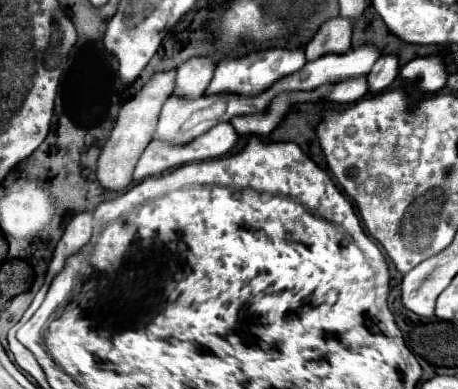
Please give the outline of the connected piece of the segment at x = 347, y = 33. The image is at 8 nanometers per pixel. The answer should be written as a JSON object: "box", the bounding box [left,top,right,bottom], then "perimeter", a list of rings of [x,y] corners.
{"box":[306,17,352,61],"perimeter":[[[344,17],[330,19],[322,23],[314,39],[306,45],[306,61],[314,61],[322,55],[342,55],[350,49],[350,39],[352,39],[352,23]]]}

